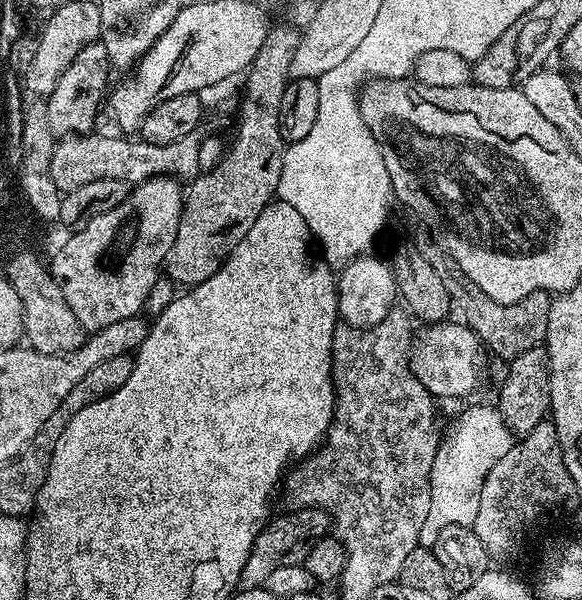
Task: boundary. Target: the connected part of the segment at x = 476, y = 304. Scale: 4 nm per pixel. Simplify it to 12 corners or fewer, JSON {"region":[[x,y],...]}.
{"region":[[460,273],[449,296],[492,353],[512,360],[544,343],[552,302],[531,292],[491,300]]}

